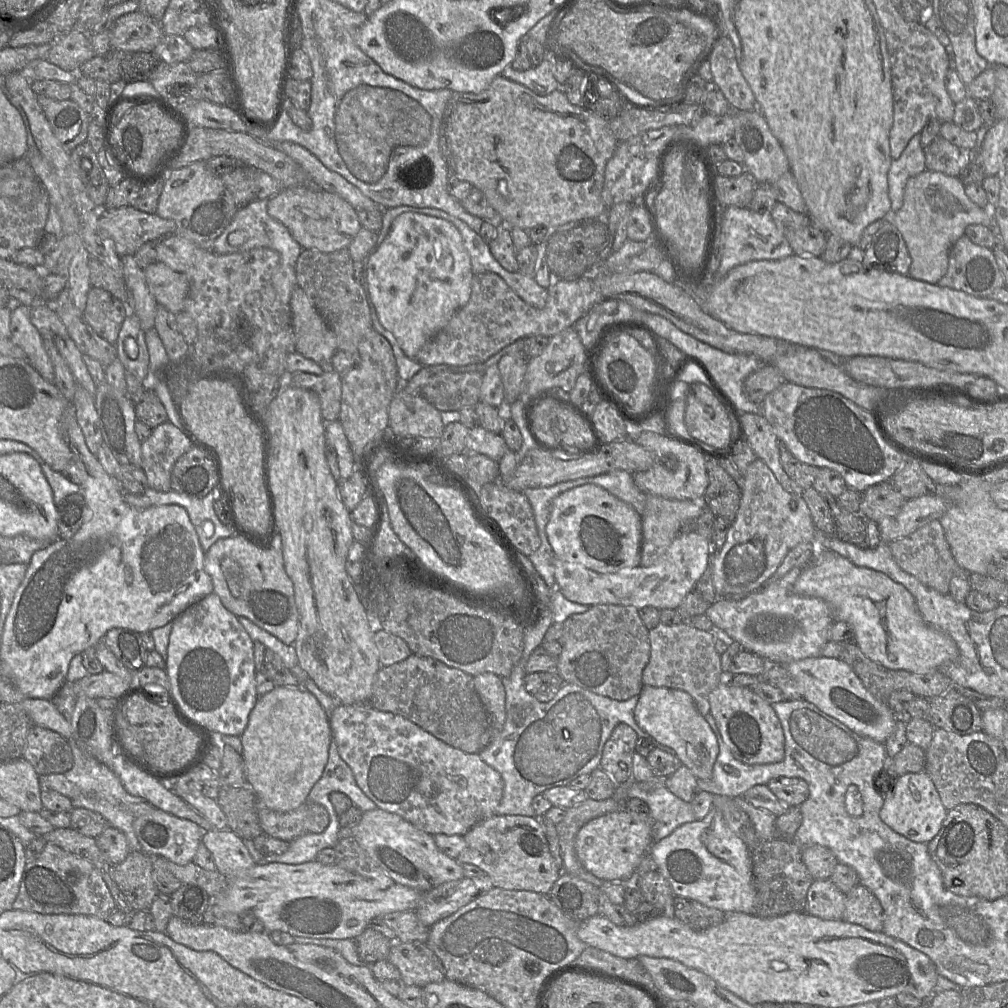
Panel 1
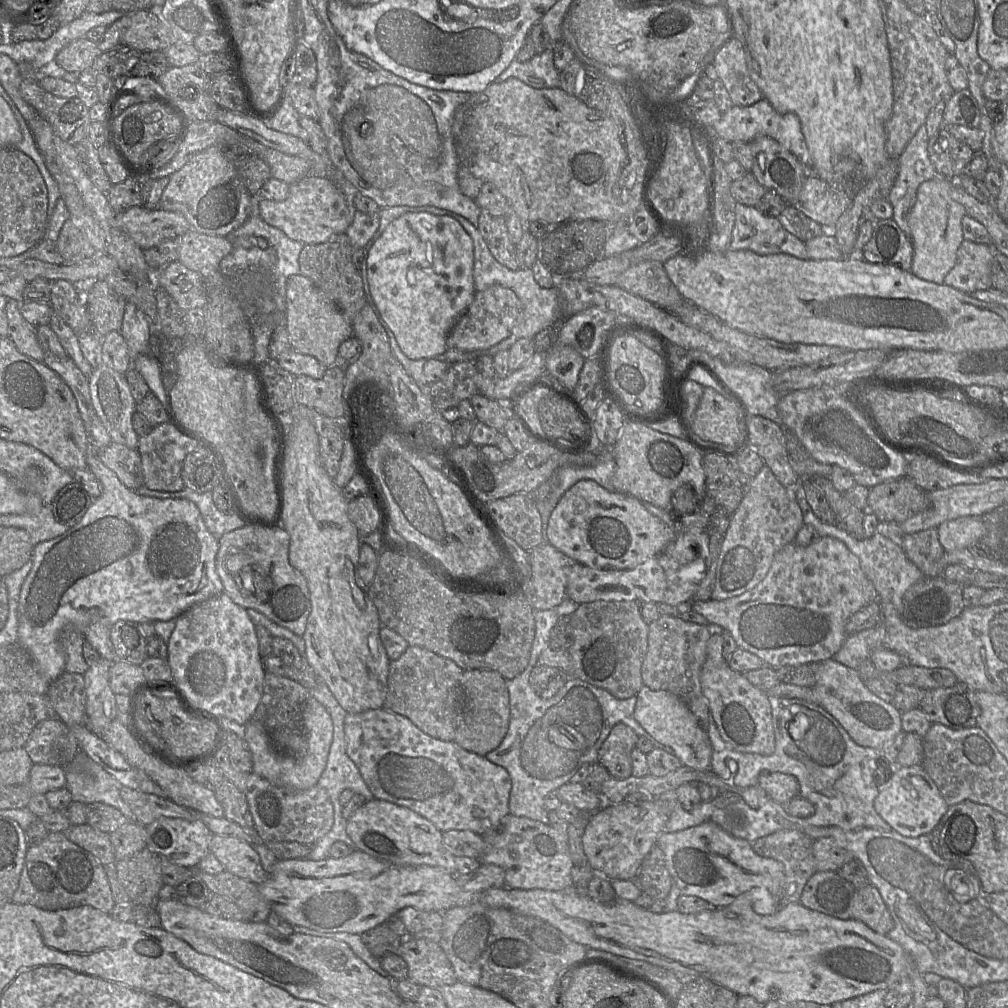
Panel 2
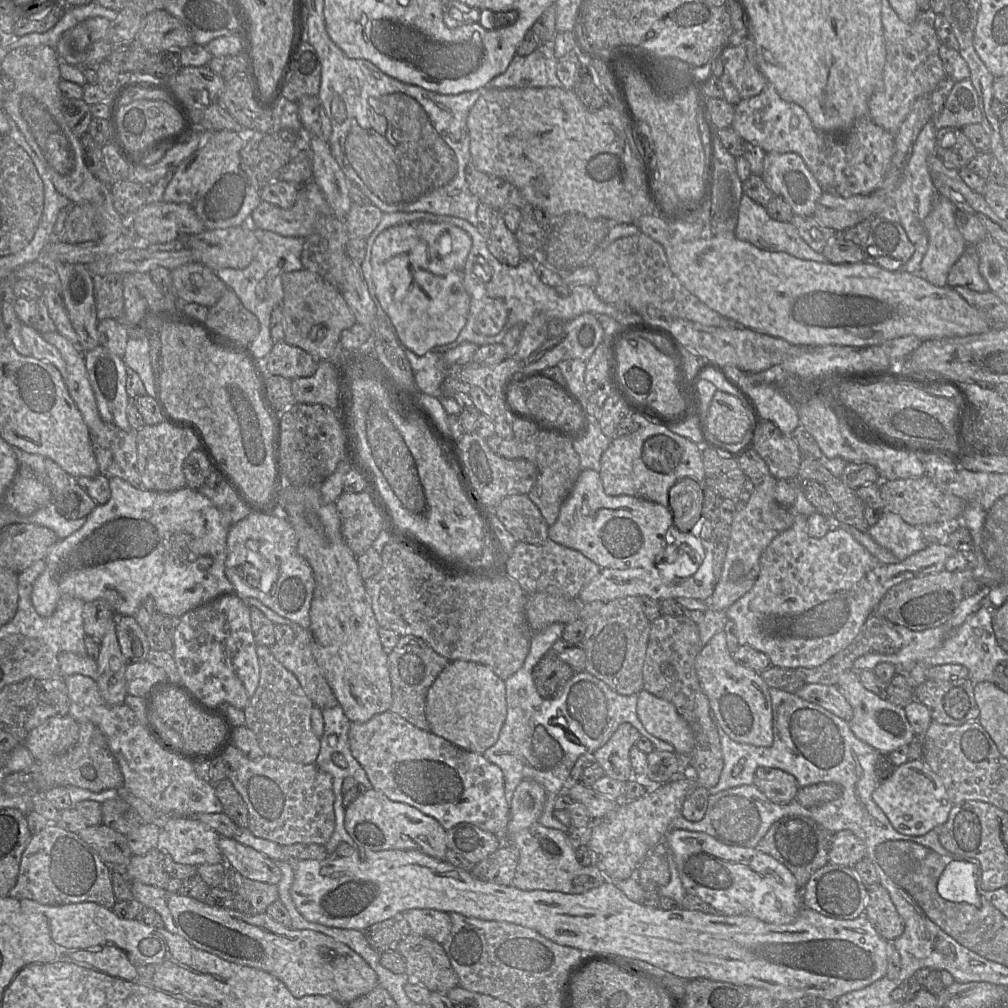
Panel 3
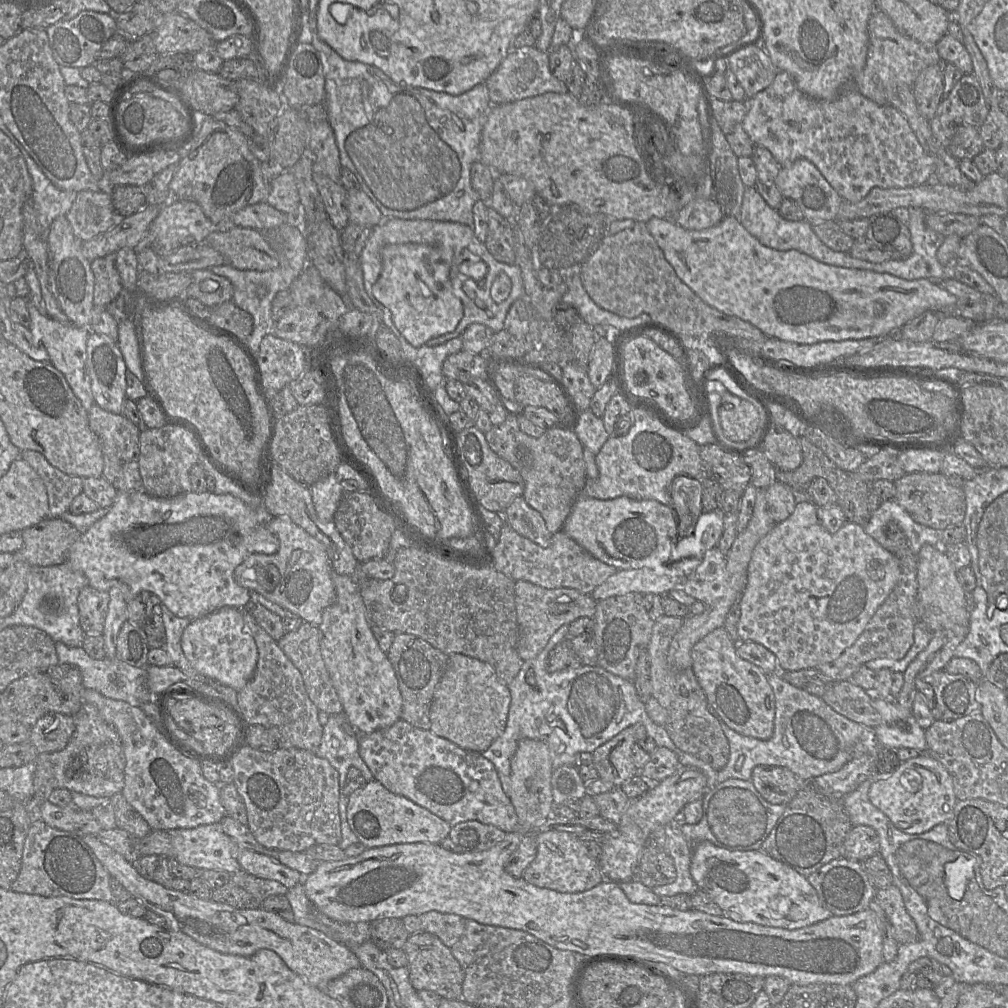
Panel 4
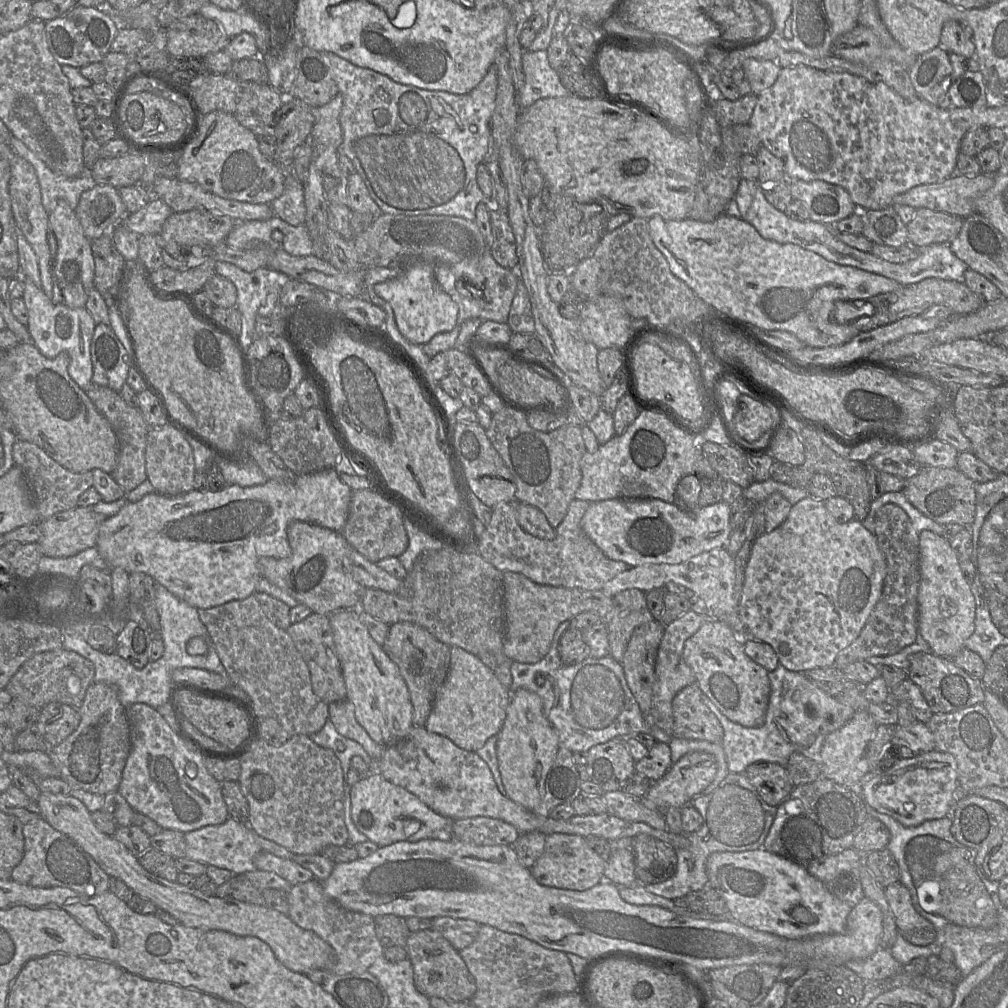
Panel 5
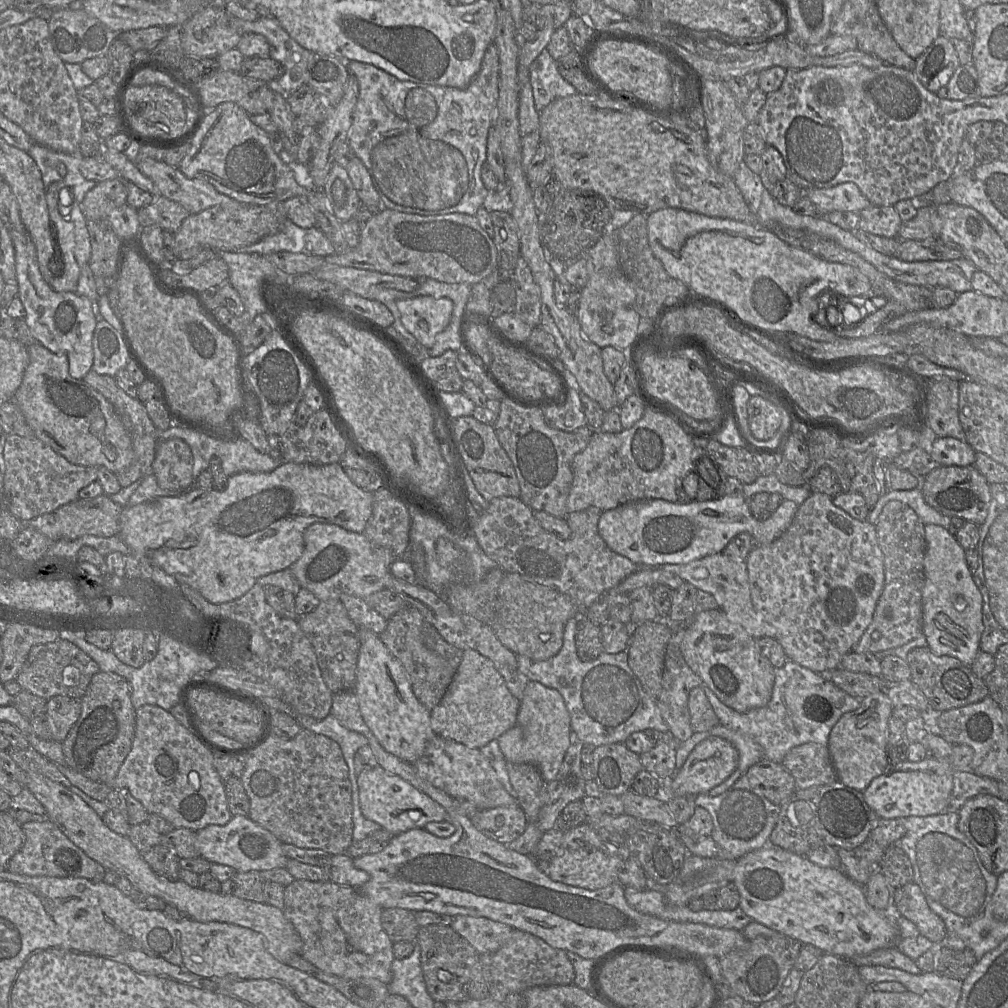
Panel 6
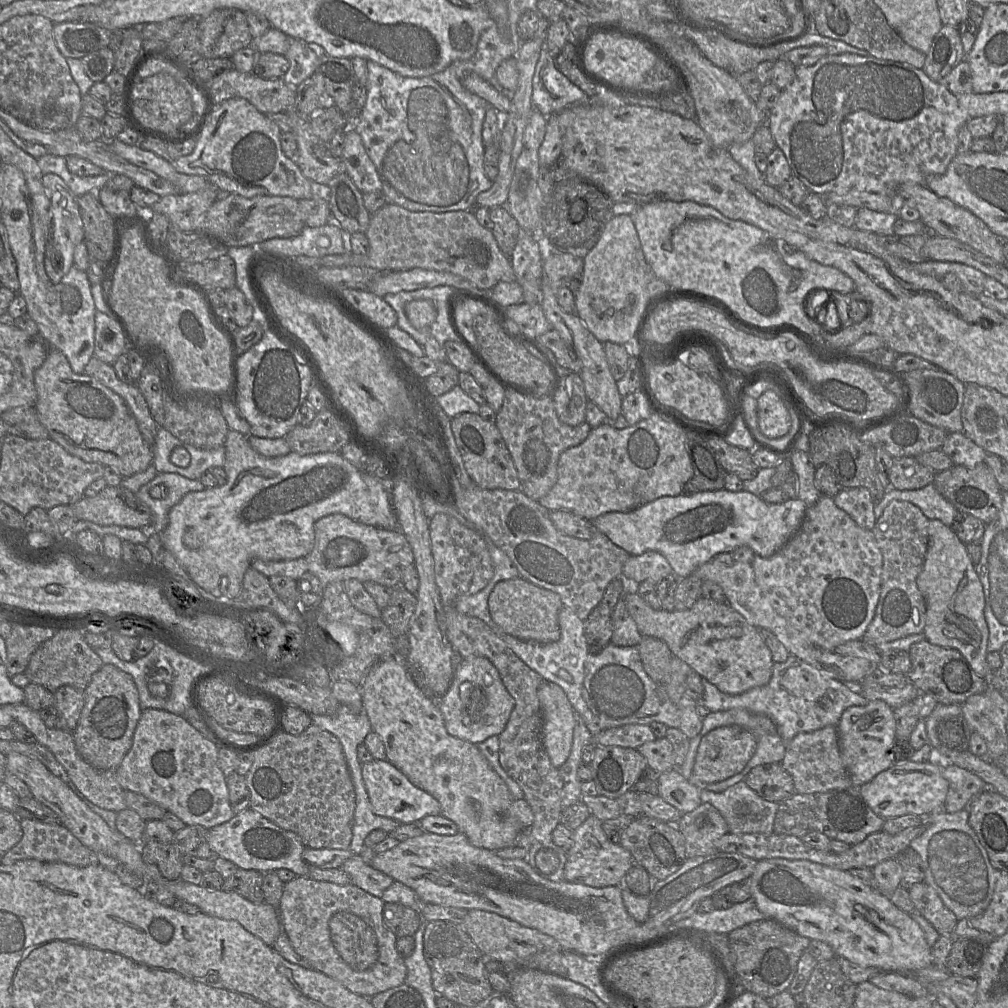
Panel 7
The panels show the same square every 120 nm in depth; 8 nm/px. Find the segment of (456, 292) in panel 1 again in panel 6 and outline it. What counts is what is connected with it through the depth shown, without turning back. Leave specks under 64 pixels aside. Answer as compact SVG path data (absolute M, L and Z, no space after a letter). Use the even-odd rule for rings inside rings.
M418 296L397 300L396 306L405 329L428 350L436 335L449 325L453 311L453 302L445 297Z

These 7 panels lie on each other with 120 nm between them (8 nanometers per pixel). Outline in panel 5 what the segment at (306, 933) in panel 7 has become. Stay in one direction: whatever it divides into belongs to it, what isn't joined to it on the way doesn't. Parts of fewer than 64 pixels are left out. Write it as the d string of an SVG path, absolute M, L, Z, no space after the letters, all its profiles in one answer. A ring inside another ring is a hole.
M312 879L292 886L287 898L289 918L299 927L316 933L333 948L336 962L332 965L331 972L337 975L365 972L383 955L384 948L376 936L374 917L341 907L325 894L320 881Z

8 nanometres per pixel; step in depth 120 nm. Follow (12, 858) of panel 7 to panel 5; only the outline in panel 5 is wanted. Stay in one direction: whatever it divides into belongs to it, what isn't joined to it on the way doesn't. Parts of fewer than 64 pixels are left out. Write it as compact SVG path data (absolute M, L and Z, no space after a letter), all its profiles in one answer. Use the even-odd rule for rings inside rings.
M40 818L23 826L24 855L11 879L34 887L67 887L93 897L109 891L110 876L72 838Z

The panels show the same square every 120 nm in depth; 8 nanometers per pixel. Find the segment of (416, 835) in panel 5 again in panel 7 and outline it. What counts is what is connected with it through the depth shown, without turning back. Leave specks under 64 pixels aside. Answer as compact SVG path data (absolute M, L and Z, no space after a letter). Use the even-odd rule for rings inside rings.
M387 759L372 760L362 764L362 777L373 812L392 818L400 824L419 823L428 815L440 815L440 803L426 791L416 787Z

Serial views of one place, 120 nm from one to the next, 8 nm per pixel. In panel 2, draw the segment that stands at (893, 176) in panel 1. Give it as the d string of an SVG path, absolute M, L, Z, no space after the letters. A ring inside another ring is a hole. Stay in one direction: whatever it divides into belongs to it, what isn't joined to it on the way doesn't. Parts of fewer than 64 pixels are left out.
M924 123L919 127L902 154L898 157L898 176L888 196L888 200L893 206L893 220L910 239L911 231L908 225L908 216L916 202L917 189L921 183L939 176L929 158L928 142L929 137Z

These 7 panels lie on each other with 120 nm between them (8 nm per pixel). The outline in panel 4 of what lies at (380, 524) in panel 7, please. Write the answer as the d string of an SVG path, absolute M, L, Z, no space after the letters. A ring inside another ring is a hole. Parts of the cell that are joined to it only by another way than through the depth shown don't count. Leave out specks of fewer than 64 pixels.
M330 473L309 488L318 518L323 522L334 521L334 514L344 494L336 474ZM144 490L118 491L117 497L110 507L109 512L94 523L89 529L81 533L80 537L70 547L66 563L72 569L81 571L88 579L89 586L99 591L107 591L118 588L122 591L127 603L143 591L157 595L161 603L165 605L174 615L180 618L195 620L217 611L222 607L244 608L250 601L250 591L241 587L235 580L234 571L247 557L252 554L275 554L279 549L279 540L266 528L266 521L272 518L266 511L264 505L259 508L251 508L241 499L231 494L215 494L213 492L195 493L188 492L173 498L159 498L147 494Z

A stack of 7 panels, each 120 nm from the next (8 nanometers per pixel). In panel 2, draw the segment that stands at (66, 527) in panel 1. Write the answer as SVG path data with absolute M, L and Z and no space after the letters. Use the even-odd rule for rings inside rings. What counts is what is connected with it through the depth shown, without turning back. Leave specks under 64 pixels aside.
M73 481L56 494L51 511L58 523L71 528L82 519L93 500L78 482Z

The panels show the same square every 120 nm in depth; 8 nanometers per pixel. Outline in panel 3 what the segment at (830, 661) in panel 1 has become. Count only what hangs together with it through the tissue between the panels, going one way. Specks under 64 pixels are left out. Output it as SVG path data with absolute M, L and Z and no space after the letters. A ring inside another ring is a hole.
M851 669L844 672L836 684L849 702L853 716L848 722L854 735L876 749L880 754L889 754L900 746L909 745L915 734L909 724L904 707L896 706L885 696L867 690L860 682L858 671Z

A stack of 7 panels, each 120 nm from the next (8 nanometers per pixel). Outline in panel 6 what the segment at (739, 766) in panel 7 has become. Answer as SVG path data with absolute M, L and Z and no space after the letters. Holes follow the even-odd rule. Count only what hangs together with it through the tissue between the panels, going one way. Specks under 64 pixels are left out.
M711 736L699 742L688 755L683 766L676 771L670 780L670 791L673 796L695 797L726 780L738 767L739 753L727 740Z

